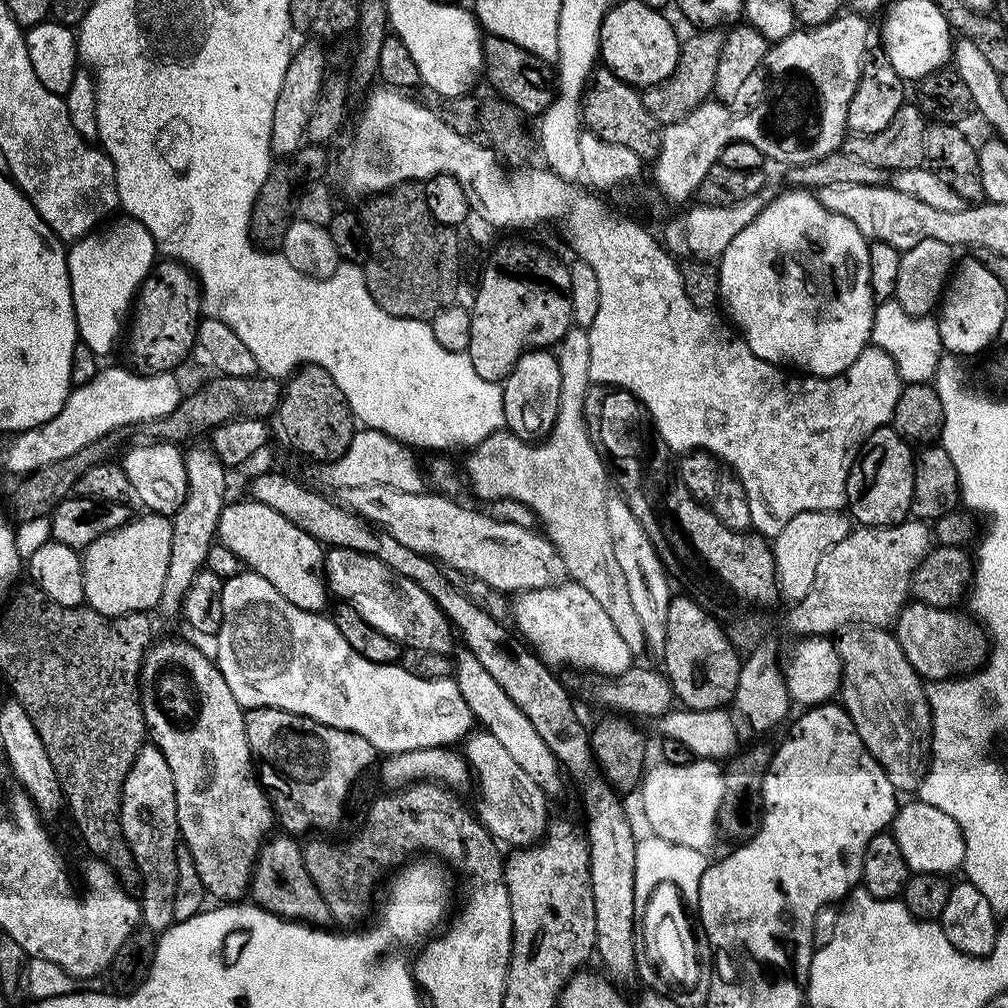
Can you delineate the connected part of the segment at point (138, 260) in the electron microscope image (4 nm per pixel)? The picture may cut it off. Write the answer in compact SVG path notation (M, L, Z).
M130 215L121 217L121 220L113 219L104 226L109 228L89 232L67 249L76 330L82 343L90 346L97 358L104 358L115 346L116 339L119 336L121 339L136 293L158 260L150 230Z

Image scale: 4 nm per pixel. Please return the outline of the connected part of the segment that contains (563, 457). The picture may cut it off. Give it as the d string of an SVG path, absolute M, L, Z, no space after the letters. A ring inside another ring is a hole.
M571 327L558 345L558 356L562 361L564 383L560 386L560 409L556 424L551 434L539 442L520 440L513 432L501 430L467 453L468 476L472 479L472 488L485 502L498 498L514 498L536 513L536 519L542 525L552 545L562 558L565 571L577 584L590 590L591 596L600 603L602 610L614 622L618 634L634 654L645 651L646 645L642 634L642 622L638 622L638 614L634 614L634 606L630 603L630 593L626 587L626 577L614 559L614 542L610 542L610 526L606 523L606 502L610 495L608 489L608 472L605 457L595 440L588 433L588 424L584 421L584 399L592 384L590 378L590 338L583 328Z

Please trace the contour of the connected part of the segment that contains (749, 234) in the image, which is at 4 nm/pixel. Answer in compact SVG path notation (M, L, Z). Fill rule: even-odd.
M792 188L781 196L769 199L764 208L750 222L730 246L726 246L724 255L719 257L718 271L720 274L720 300L728 307L731 323L738 329L739 335L744 337L744 341L762 358L771 364L781 366L791 366L801 373L809 376L838 376L841 375L862 354L864 348L869 347L872 339L872 314L874 311L874 301L870 290L870 254L868 253L869 241L865 240L858 226L850 222L850 218L842 218L842 214L834 214L834 210L826 210L822 206L819 195L802 188Z

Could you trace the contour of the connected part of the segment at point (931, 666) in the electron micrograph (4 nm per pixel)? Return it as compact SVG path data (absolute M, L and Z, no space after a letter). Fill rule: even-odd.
M915 602L905 603L900 610L900 615L894 624L894 635L896 641L902 646L902 654L914 666L917 676L928 682L947 680L957 674L968 674L983 665L990 652L990 641L981 625L975 619L963 620L955 616L955 611L947 608L935 608L929 604L918 604Z

